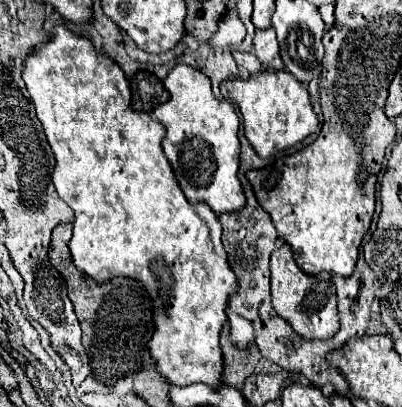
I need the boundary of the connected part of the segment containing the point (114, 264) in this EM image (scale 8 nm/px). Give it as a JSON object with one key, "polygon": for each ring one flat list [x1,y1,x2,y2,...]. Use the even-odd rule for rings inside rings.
{"polygon":[[65,26,53,28,51,42,35,48,27,58,23,80,57,160,53,184,59,198,75,212,73,238,69,240,75,268,95,282,107,282,117,276,141,282,153,304,155,332,147,346,155,360,155,370,169,384,189,386,203,382,219,390,225,370,219,334,223,324,229,322,225,310,229,298,237,294,239,284,221,244,217,214,205,202,189,202,173,176,161,148,165,128,149,114,131,108,131,88,123,70,111,58,97,54,87,38,75,36]]}

